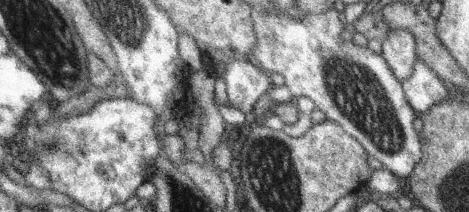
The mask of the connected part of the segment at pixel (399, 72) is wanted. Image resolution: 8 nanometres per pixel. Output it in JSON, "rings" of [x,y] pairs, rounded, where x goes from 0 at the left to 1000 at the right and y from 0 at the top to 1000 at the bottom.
{"rings":[[[842,137],[812,203],[814,264],[829,292],[840,363],[855,387],[876,363],[889,283],[885,170],[868,137]]]}

